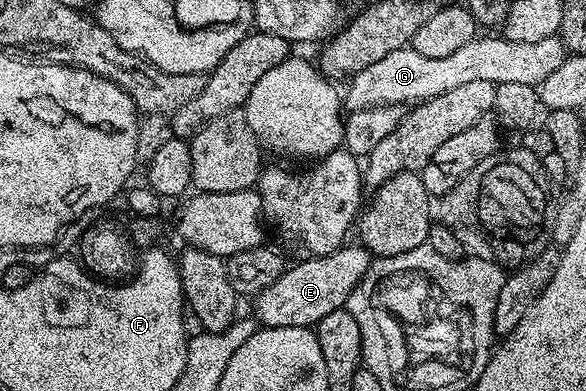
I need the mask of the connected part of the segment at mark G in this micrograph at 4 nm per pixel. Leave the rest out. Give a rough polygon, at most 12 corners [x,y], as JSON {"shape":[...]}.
{"shape":[[475,35],[445,59],[407,47],[349,78],[344,105],[405,106],[473,81],[537,87],[567,56]]}

